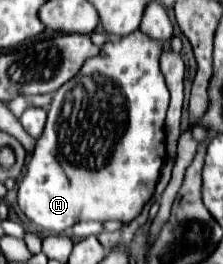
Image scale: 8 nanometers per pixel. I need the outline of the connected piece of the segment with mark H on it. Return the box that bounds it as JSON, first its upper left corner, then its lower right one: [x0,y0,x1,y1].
[17,31,169,235]

